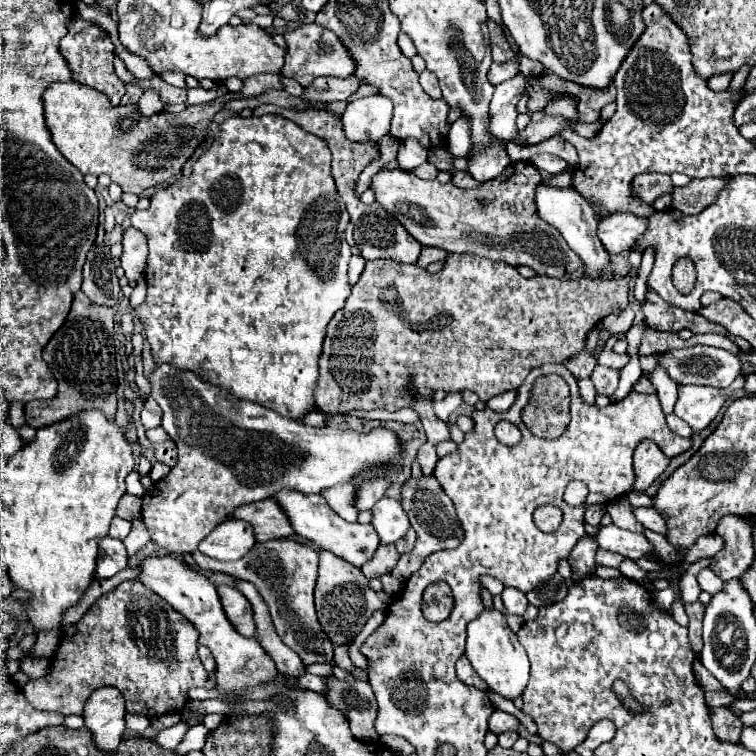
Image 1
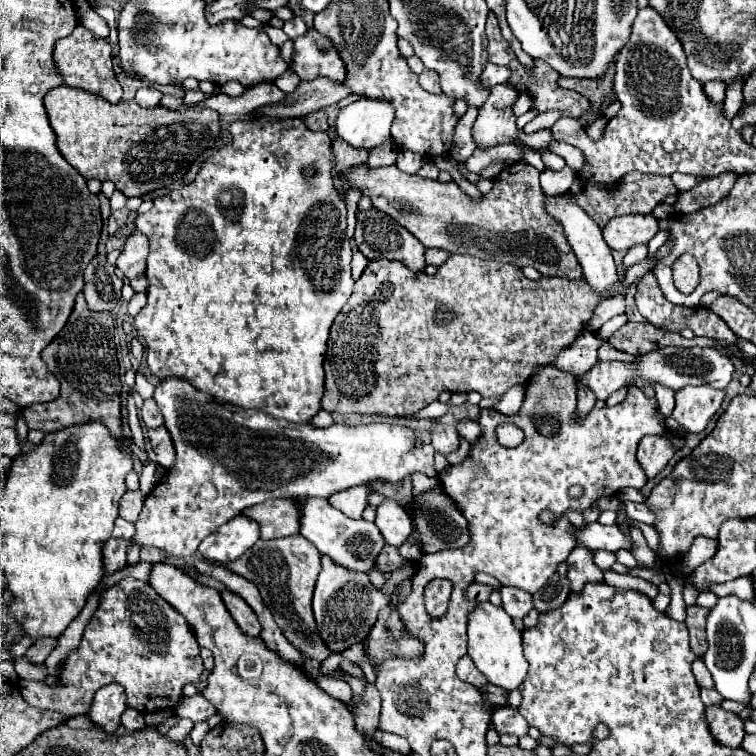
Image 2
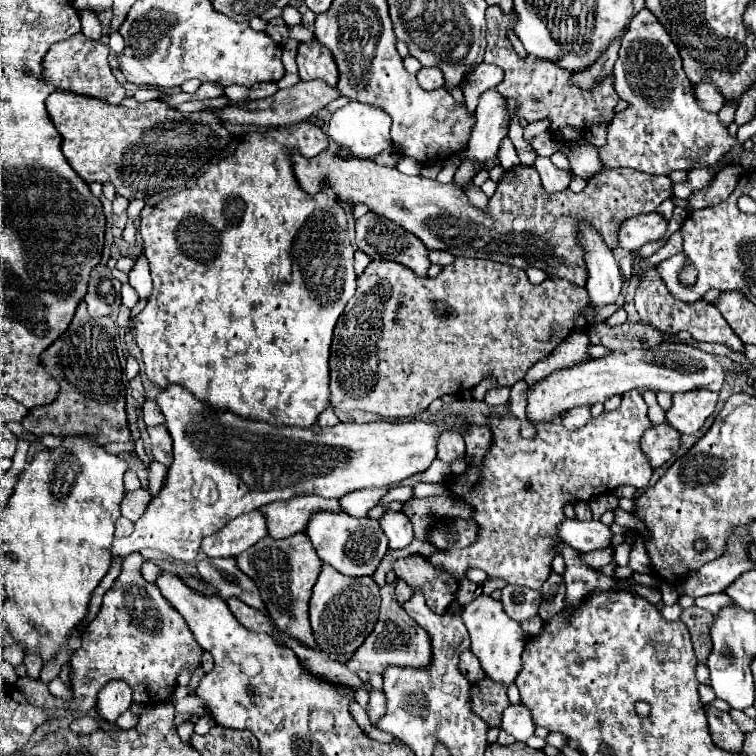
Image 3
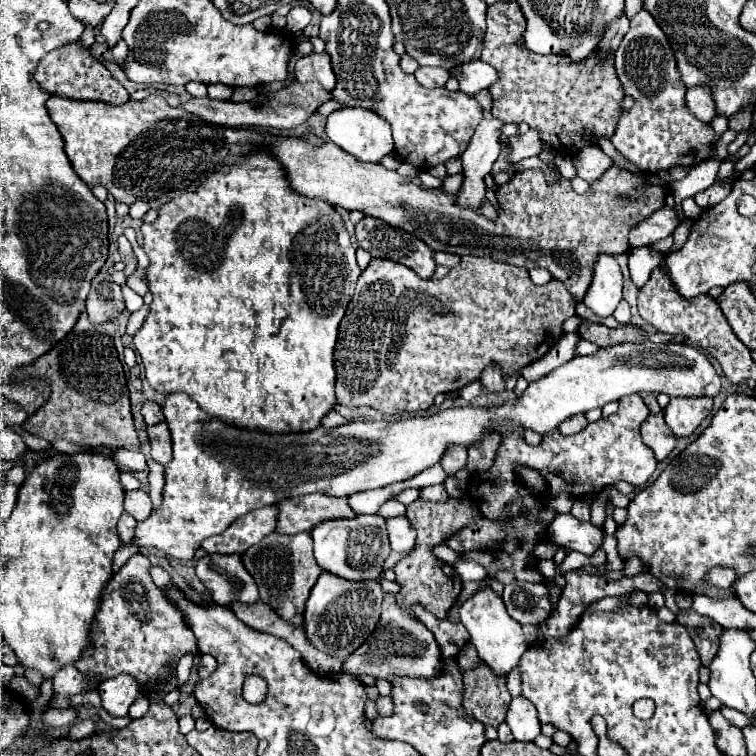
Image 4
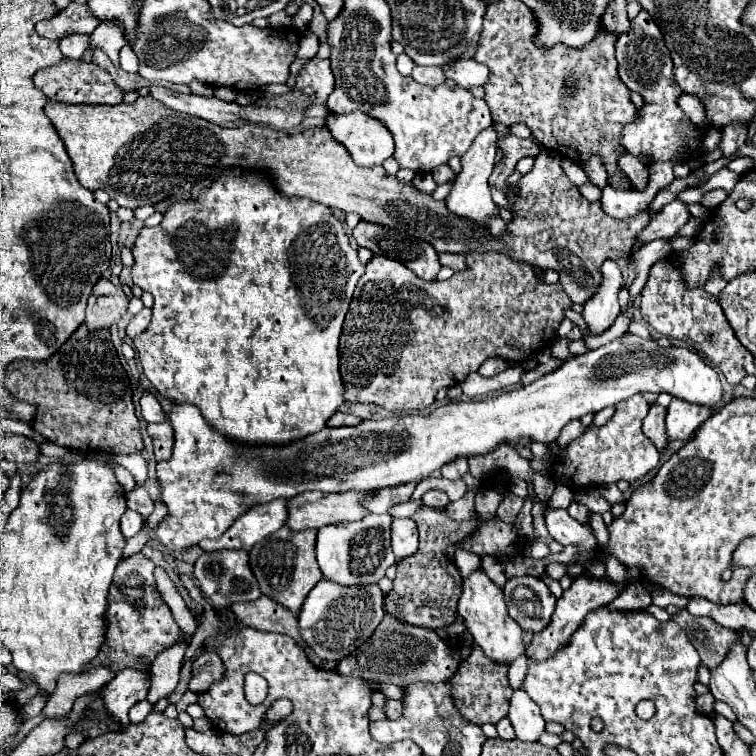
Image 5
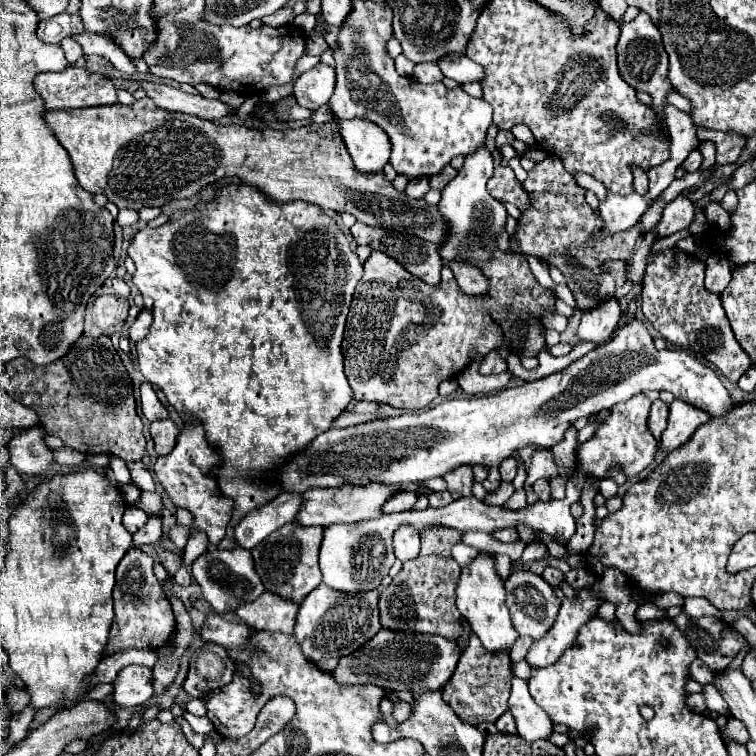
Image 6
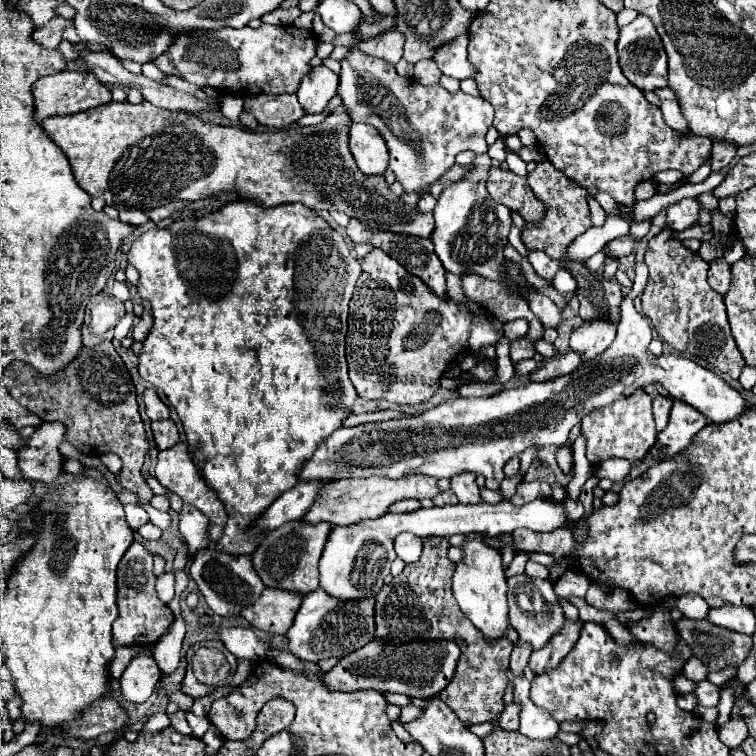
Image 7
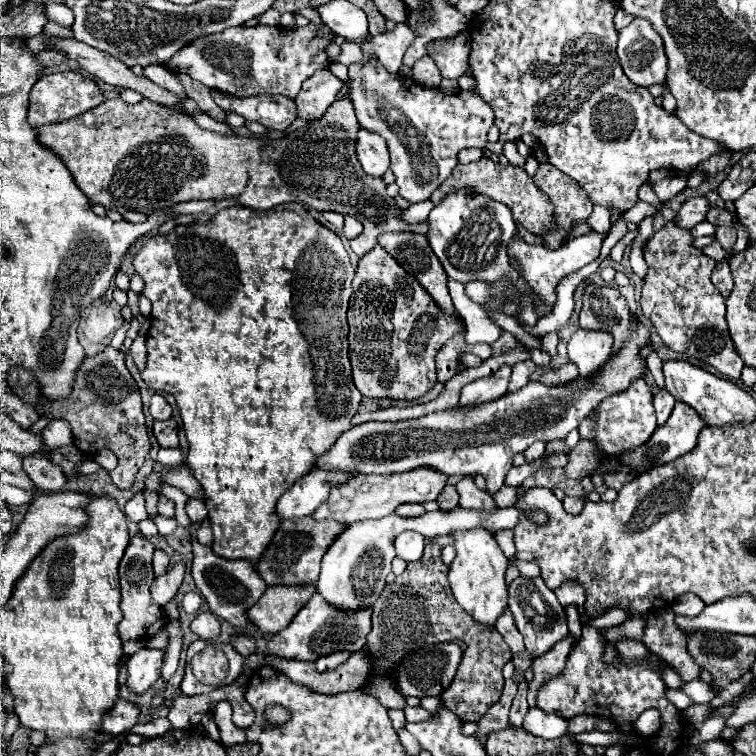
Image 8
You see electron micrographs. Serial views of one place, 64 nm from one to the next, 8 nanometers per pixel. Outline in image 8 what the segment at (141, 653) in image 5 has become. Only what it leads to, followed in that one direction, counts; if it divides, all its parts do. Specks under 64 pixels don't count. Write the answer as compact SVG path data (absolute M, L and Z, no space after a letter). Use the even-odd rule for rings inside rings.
M134 536L124 552L124 558L120 562L120 590L122 590L122 600L120 600L120 610L122 610L122 620L118 624L118 636L122 642L126 640L150 640L158 630L162 630L168 624L168 614L162 606L158 606L152 596L150 596L150 586L154 582L154 572L152 572L152 552L154 546L150 540L144 536Z

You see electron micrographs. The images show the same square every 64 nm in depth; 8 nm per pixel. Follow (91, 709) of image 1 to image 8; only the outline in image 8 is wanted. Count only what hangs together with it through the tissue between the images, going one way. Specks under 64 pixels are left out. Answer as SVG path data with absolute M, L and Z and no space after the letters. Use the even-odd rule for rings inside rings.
M140 648L128 658L128 680L126 686L132 694L144 694L158 678L164 650Z

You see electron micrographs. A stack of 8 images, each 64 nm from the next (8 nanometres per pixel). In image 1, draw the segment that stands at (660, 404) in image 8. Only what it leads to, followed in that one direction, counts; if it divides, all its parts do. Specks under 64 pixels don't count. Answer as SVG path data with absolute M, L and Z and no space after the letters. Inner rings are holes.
M644 440L638 444L634 452L634 484L630 492L646 492L646 488L652 486L652 482L668 468L670 460L658 452L658 446L650 440Z

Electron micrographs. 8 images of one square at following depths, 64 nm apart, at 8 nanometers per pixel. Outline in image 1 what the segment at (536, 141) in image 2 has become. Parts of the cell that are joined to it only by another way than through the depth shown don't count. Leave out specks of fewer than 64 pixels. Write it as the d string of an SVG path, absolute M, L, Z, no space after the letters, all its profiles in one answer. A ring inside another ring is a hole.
M520 72L514 78L496 86L496 92L490 102L490 126L488 126L494 138L502 142L514 140L514 132L518 130L516 128L516 116L518 116L516 104L524 88L526 88L526 78Z

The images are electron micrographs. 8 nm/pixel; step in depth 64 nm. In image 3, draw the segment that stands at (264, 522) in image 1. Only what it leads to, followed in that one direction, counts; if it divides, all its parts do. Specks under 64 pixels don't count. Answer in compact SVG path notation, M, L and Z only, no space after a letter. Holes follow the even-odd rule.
M298 496L294 500L272 502L264 508L258 508L266 520L268 536L288 538L292 534L304 532L310 516L322 508L340 512L338 500L322 500L320 496Z

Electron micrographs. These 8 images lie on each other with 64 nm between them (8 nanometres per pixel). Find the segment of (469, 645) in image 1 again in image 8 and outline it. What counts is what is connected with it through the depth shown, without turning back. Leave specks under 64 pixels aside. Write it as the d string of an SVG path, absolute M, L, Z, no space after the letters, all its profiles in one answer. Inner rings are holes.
M466 530L452 534L456 538L456 560L450 564L448 580L456 602L478 622L484 626L494 626L498 616L508 606L508 592L504 582L504 572L508 566L506 556L502 554L500 546L496 544L494 536L486 530Z

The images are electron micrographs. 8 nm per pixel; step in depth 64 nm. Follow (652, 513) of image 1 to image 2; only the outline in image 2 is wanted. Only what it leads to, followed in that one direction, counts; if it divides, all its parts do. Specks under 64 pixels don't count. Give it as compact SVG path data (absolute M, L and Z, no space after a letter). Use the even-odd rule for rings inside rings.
M626 502L626 510L628 510L628 516L634 518L636 522L642 522L642 524L648 524L648 526L654 526L654 522L656 522L656 516L646 508L646 504Z

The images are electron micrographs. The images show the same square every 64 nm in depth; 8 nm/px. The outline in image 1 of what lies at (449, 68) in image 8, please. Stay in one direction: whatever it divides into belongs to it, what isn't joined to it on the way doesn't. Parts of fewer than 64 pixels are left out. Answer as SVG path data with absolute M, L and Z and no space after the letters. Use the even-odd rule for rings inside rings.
M514 56L512 60L508 60L504 64L492 64L488 70L488 80L492 84L500 84L500 82L512 78L514 74L518 74L518 64L520 64L518 56ZM458 118L448 132L448 152L452 156L468 156L472 148L472 140L470 140L470 122L466 122L464 118Z

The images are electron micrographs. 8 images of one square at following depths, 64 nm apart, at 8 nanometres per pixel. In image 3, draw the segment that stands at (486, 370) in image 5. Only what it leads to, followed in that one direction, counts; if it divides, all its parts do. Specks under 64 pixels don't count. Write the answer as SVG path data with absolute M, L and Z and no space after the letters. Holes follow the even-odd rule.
M492 378L482 380L482 384L478 384L478 386L472 390L472 400L484 400L484 394L486 394L490 388L496 388L496 382L494 382Z

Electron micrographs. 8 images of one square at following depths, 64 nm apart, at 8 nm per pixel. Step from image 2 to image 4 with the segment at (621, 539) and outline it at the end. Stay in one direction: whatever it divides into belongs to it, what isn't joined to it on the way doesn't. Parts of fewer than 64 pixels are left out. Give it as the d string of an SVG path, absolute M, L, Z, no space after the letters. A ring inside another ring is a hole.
M558 514L548 526L548 538L566 550L590 556L604 542L604 528L594 526L592 522L580 522L570 514Z

